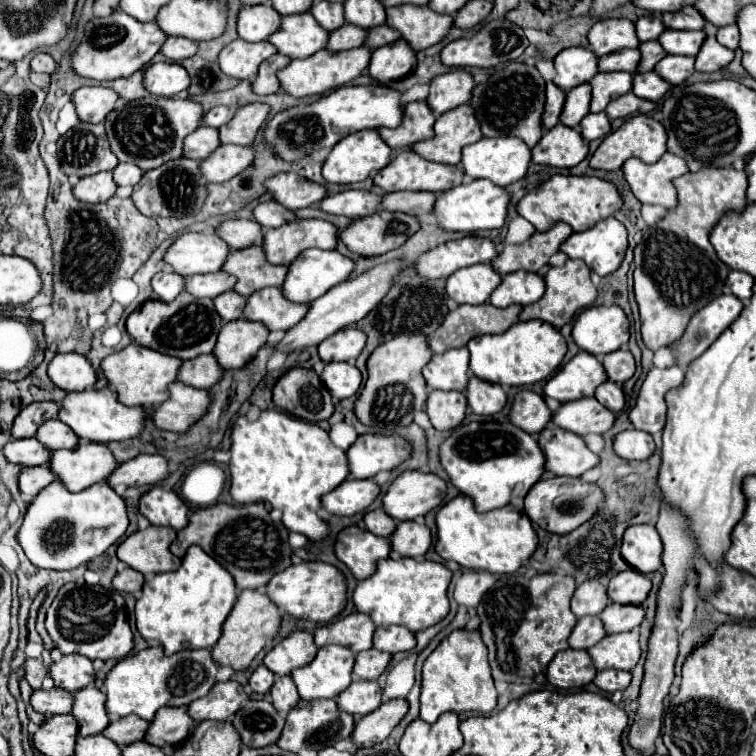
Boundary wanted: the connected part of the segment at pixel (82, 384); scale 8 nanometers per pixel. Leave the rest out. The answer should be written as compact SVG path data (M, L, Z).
M57 354L49 364L49 378L67 392L83 392L95 386L97 372L81 354Z

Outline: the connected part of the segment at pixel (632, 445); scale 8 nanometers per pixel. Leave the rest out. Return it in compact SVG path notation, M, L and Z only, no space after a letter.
M625 430L615 436L613 448L625 460L647 460L655 450L655 442L647 432Z

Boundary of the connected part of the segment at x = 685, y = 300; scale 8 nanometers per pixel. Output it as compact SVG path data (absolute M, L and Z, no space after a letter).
M703 168L699 172L689 172L675 180L675 188L679 192L679 206L669 210L665 218L661 218L655 226L643 232L643 240L635 248L635 298L639 304L641 314L641 334L643 342L649 350L659 350L663 346L675 344L679 336L683 336L691 316L703 308L709 300L723 294L723 286L729 274L727 264L723 264L711 242L709 234L713 226L725 216L727 212L743 212L747 206L747 176L743 170L735 168Z

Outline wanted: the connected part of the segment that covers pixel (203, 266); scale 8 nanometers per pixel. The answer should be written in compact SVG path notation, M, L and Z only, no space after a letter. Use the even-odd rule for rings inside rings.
M181 234L165 254L165 262L181 276L219 272L229 256L227 242L217 234Z

